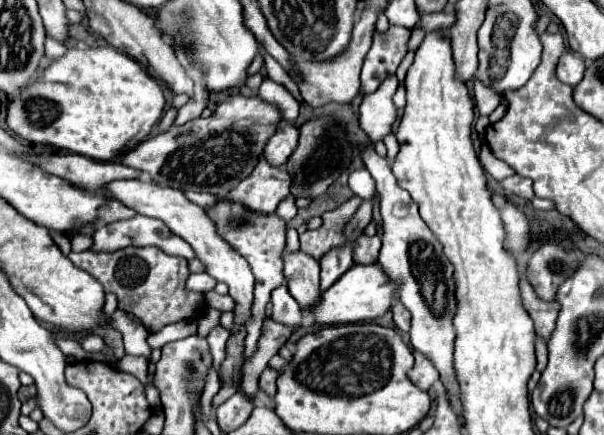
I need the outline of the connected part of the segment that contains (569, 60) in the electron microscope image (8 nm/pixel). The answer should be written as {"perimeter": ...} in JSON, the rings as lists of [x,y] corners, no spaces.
{"perimeter":[[[566,51],[556,65],[556,77],[562,83],[568,83],[574,87],[576,83],[580,83],[582,75],[584,75],[584,61],[576,57],[572,51]]]}

